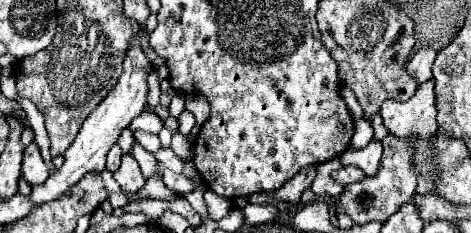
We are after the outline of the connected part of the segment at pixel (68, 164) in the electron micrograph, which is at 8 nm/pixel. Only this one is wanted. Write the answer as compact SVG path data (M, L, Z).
M141 28L133 40L131 46L127 48L127 54L123 58L123 74L119 78L119 82L111 88L111 92L103 98L103 102L85 118L75 142L65 150L65 164L55 170L47 182L33 186L31 190L31 200L35 202L35 206L51 202L61 198L61 194L65 194L73 184L77 184L87 172L101 172L105 170L105 156L109 152L109 148L117 142L121 130L125 126L131 124L131 120L135 116L139 116L143 112L143 108L147 106L147 76L151 70L155 70L155 64L151 58L147 58L145 50L141 48L141 38L147 36L147 32Z

